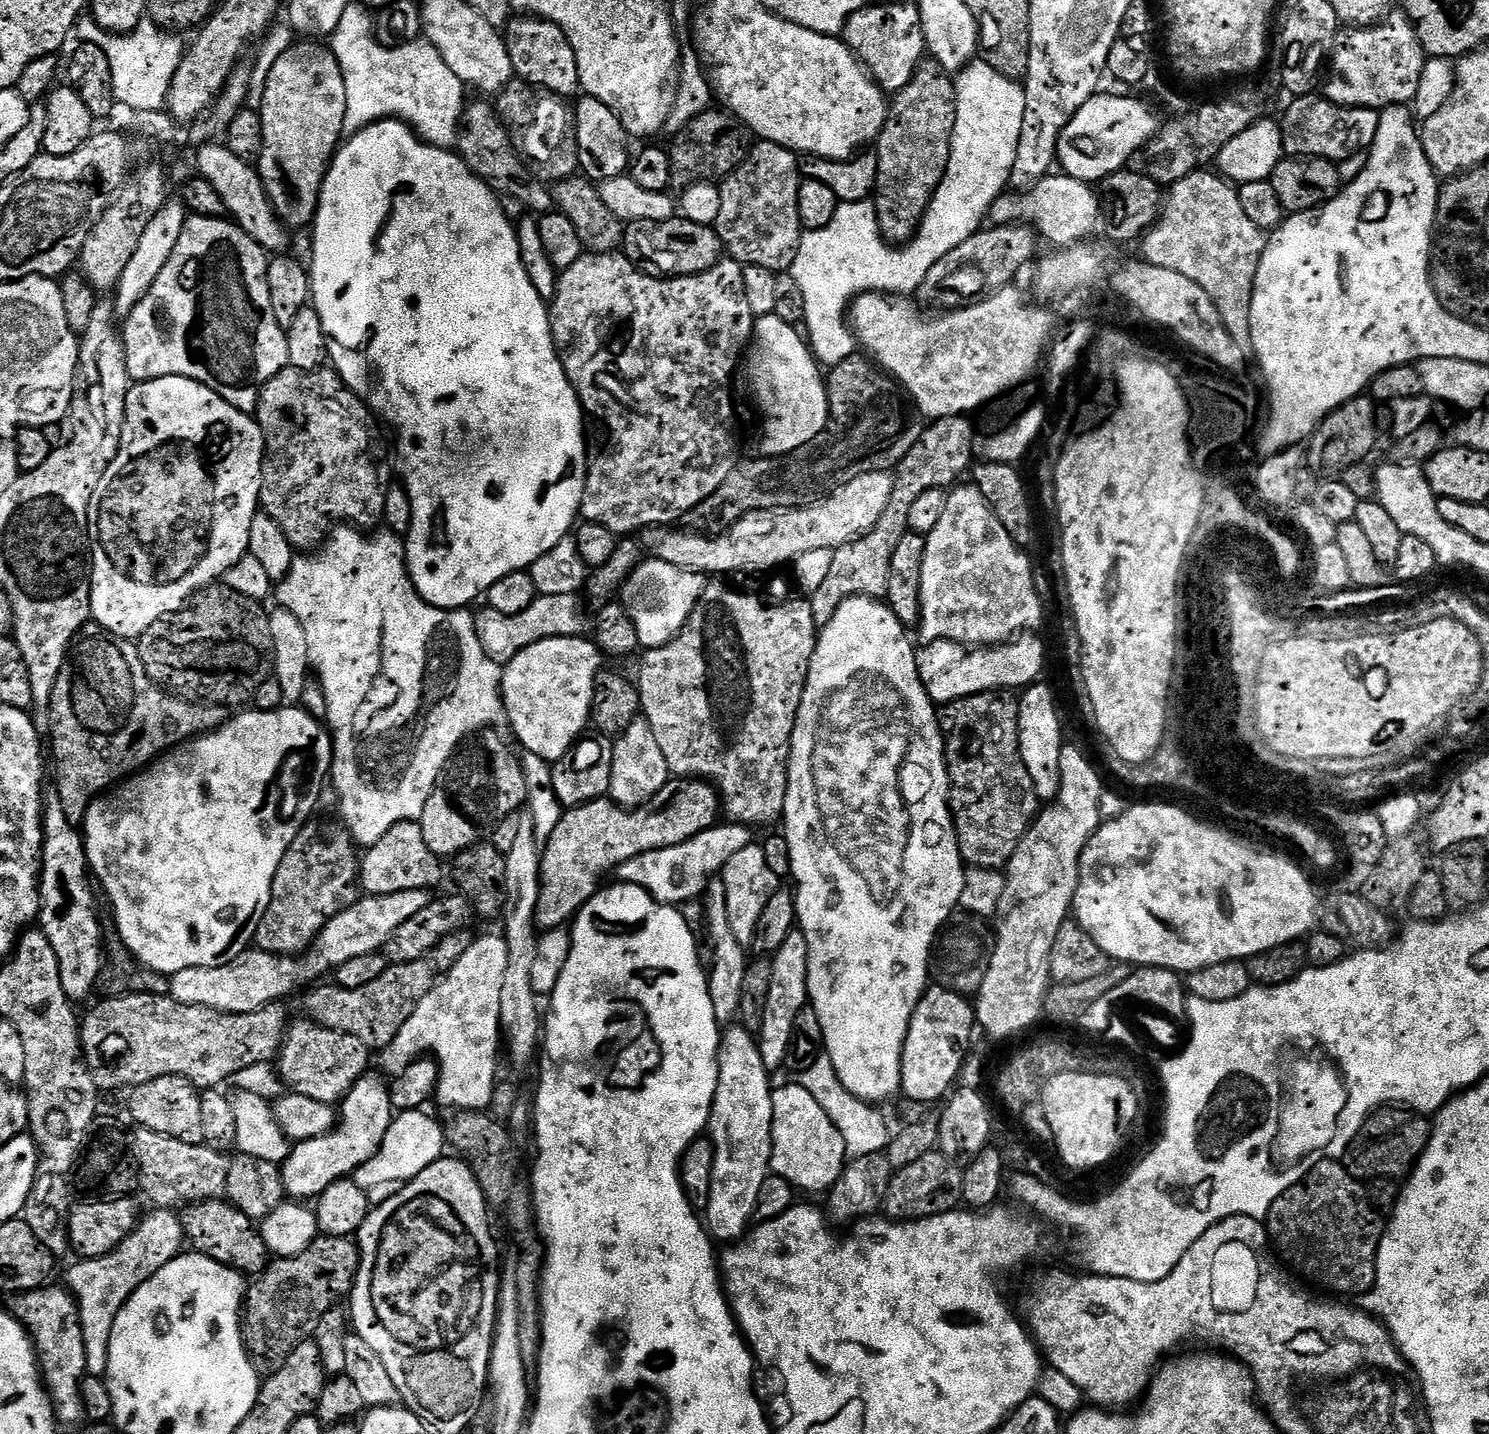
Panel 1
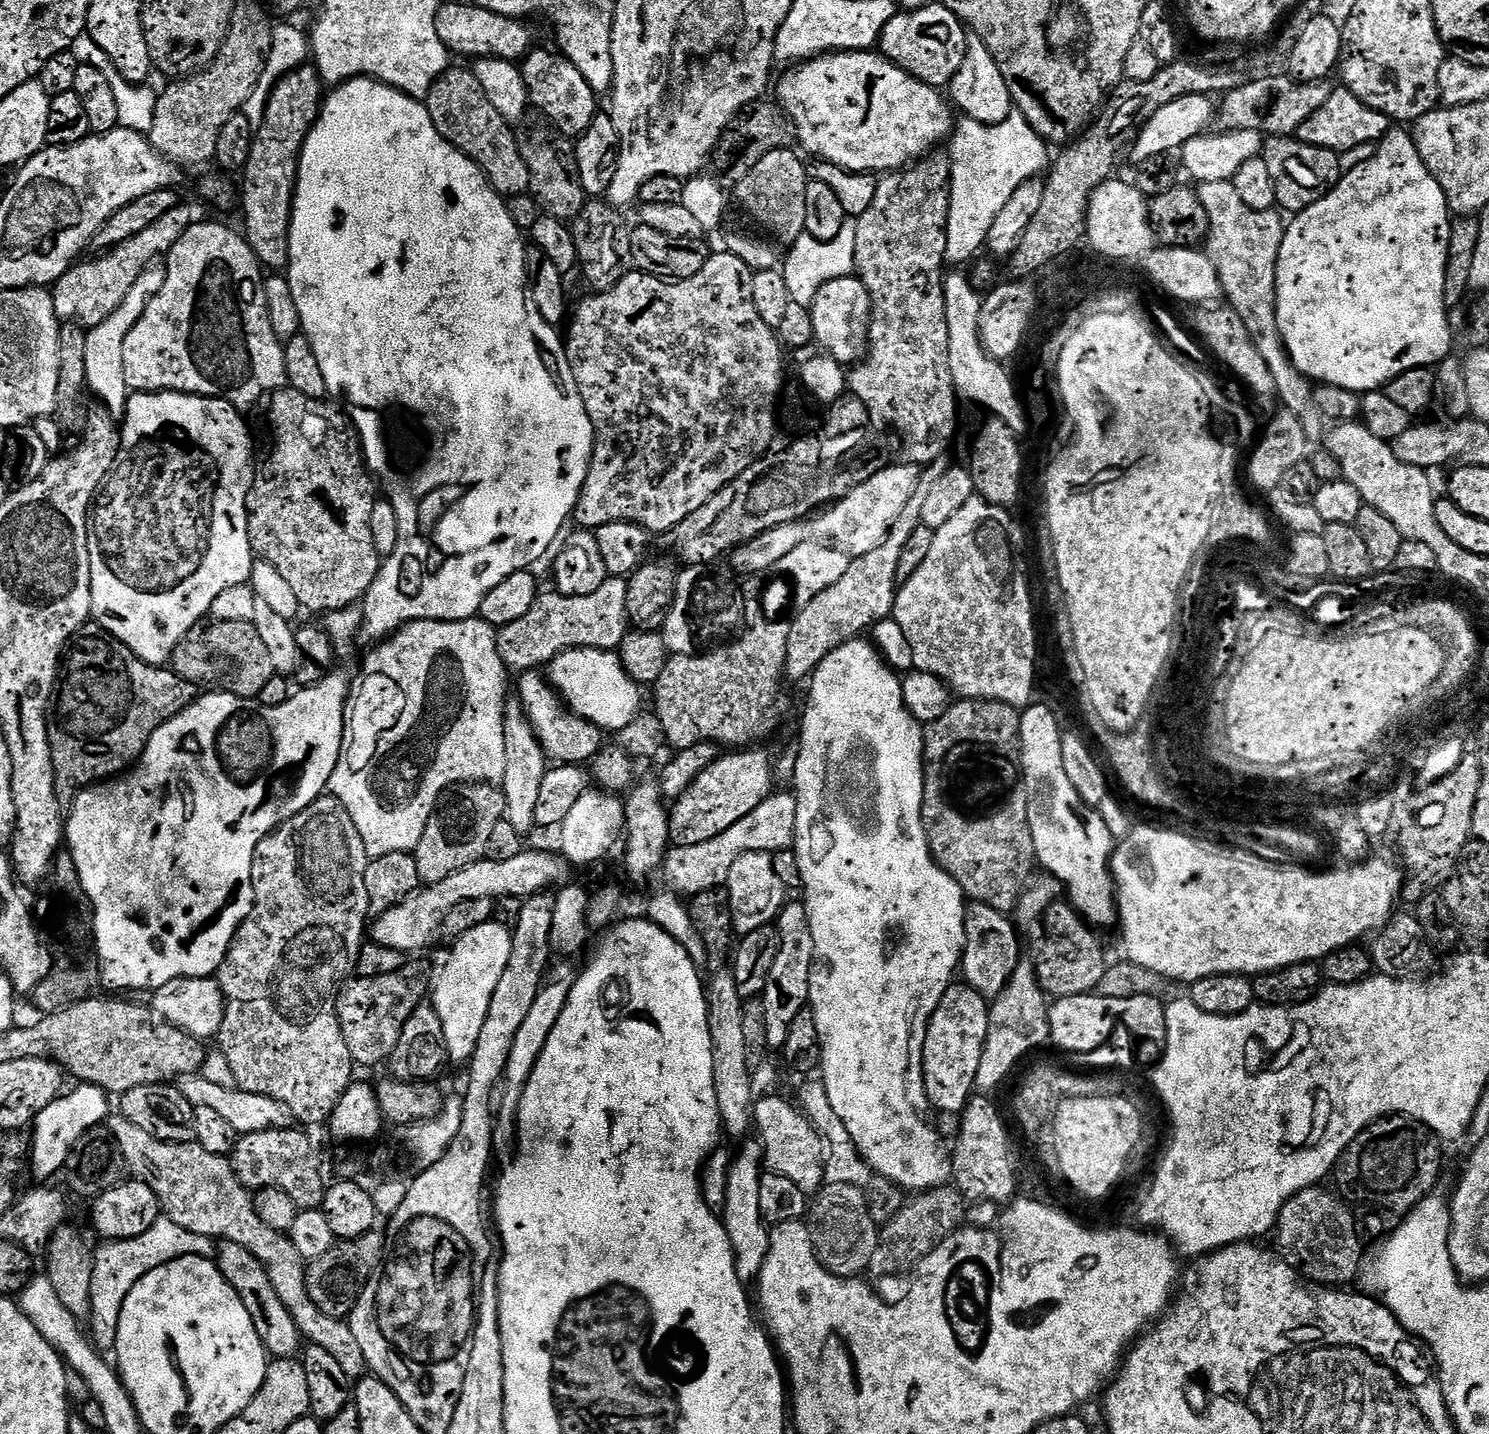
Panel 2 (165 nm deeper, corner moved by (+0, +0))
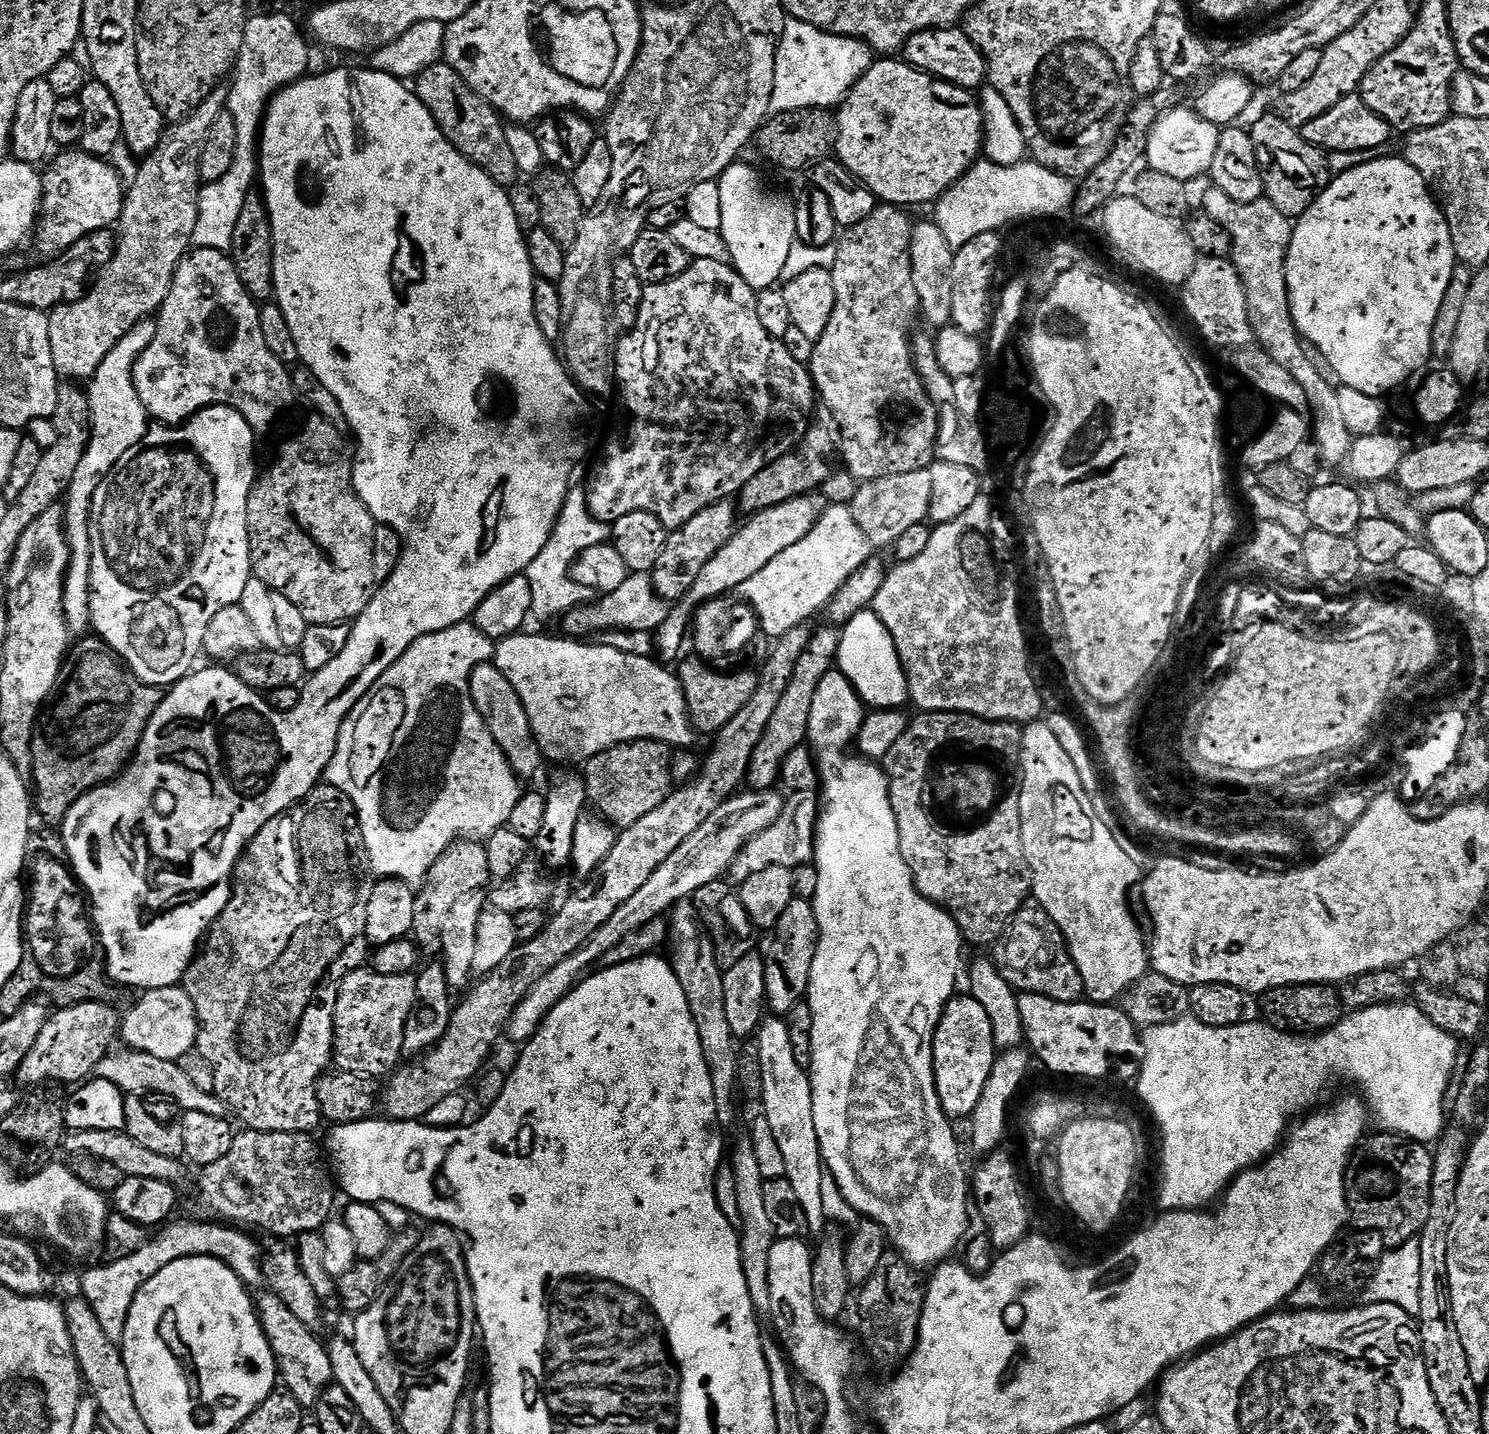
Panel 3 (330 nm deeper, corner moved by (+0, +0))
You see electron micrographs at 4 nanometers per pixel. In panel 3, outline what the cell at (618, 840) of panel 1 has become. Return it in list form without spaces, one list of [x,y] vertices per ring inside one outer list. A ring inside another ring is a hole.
[[[836,626],[827,627],[820,628],[817,632],[813,631],[809,635],[806,650],[802,650],[802,658],[798,658],[798,666],[794,666],[790,686],[786,686],[786,694],[782,694],[782,699],[779,700],[778,707],[774,709],[774,715],[770,718],[770,726],[766,726],[766,734],[762,734],[762,742],[758,742],[752,755],[752,765],[748,768],[746,781],[749,789],[757,792],[775,789],[784,771],[786,758],[808,739],[814,693],[822,683],[822,678],[826,678],[826,674],[837,667],[836,655],[840,645],[841,629]]]

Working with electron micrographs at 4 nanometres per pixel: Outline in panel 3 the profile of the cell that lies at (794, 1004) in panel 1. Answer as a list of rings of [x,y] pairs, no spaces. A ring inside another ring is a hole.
[[[793,898],[790,906],[786,906],[782,918],[778,918],[776,927],[771,929],[772,941],[768,944],[768,952],[763,953],[766,966],[766,1001],[777,1017],[784,1018],[794,1006],[801,1003],[808,995],[810,970],[814,966],[814,954],[820,941],[816,905],[811,900]]]

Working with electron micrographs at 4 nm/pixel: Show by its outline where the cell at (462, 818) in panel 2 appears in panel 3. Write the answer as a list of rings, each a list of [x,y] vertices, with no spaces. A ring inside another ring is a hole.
[[[463,838],[455,840],[438,858],[438,862],[430,866],[428,877],[416,893],[412,927],[416,946],[425,957],[436,958],[441,955],[444,947],[444,927],[446,918],[450,918],[450,910],[454,910],[454,906],[458,906],[462,898],[475,892],[484,892],[491,880],[490,865],[486,862],[486,850],[479,840]]]

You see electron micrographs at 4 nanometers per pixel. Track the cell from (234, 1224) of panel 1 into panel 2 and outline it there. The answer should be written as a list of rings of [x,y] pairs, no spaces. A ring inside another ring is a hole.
[[[223,1241],[217,1247],[214,1263],[220,1273],[230,1282],[230,1286],[242,1298],[242,1306],[250,1314],[254,1322],[254,1330],[264,1344],[269,1357],[290,1360],[299,1357],[302,1352],[302,1337],[294,1318],[290,1318],[290,1310],[282,1306],[282,1298],[278,1298],[278,1290],[274,1290],[274,1282],[270,1282],[270,1274],[266,1274],[264,1264],[258,1262],[246,1246],[238,1246],[238,1242]]]

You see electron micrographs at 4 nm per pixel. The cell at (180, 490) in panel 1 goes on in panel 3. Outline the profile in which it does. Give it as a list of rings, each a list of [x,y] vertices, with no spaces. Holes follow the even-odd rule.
[[[214,404],[211,408],[204,408],[197,412],[182,424],[149,427],[142,441],[142,447],[127,463],[120,466],[125,466],[125,468],[117,467],[111,475],[101,479],[96,485],[95,492],[91,493],[92,611],[90,624],[94,632],[96,628],[95,635],[103,640],[144,684],[171,686],[189,675],[194,668],[192,663],[198,658],[201,659],[206,626],[214,622],[214,614],[218,614],[218,610],[237,607],[242,598],[242,590],[246,590],[246,582],[254,579],[248,537],[248,499],[258,479],[256,440],[258,440],[258,433],[252,429],[250,422],[246,422],[246,418],[242,418],[242,414],[238,414],[238,410]]]

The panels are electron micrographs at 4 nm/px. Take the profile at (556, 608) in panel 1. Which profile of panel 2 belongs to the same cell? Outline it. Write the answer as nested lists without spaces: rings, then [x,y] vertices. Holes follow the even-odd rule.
[[[609,576],[594,594],[564,596],[555,590],[541,591],[523,618],[502,626],[496,633],[498,654],[512,674],[543,669],[558,654],[571,648],[593,648],[610,652],[619,649],[630,631],[626,596],[627,579]]]

